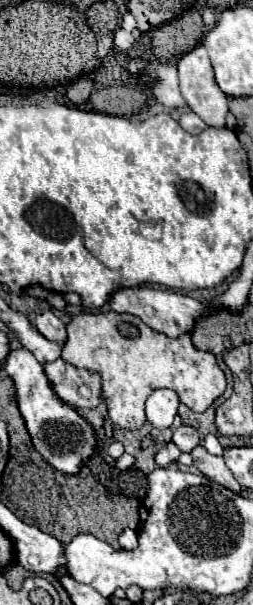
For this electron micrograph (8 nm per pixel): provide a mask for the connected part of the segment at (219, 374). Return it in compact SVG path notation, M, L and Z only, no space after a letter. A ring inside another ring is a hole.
M84 311L70 319L66 325L68 339L62 349L62 359L74 367L84 367L100 373L102 377L102 393L108 403L108 415L114 425L122 429L140 429L146 423L144 413L144 401L150 397L152 391L170 387L178 393L180 401L188 405L192 411L206 411L226 389L226 377L220 369L214 353L210 351L198 351L192 343L192 333L184 333L180 337L166 337L164 333L158 333L150 329L142 319L130 315L130 313L114 313L114 311Z

